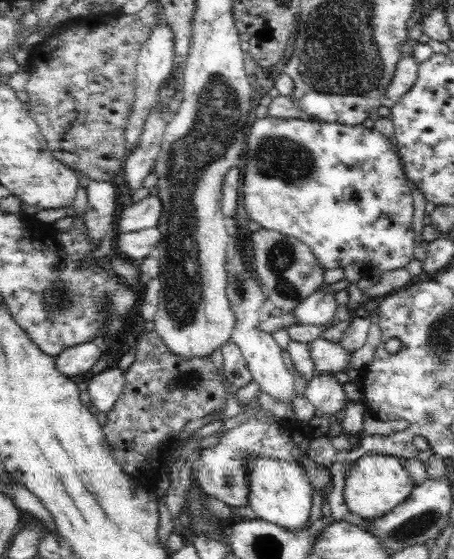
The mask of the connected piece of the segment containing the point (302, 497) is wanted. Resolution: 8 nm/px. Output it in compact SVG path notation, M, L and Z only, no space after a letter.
M256 458L247 462L247 482L249 482L249 505L263 519L286 529L303 531L311 521L311 499L313 489L307 474L298 462L287 462L267 458Z

